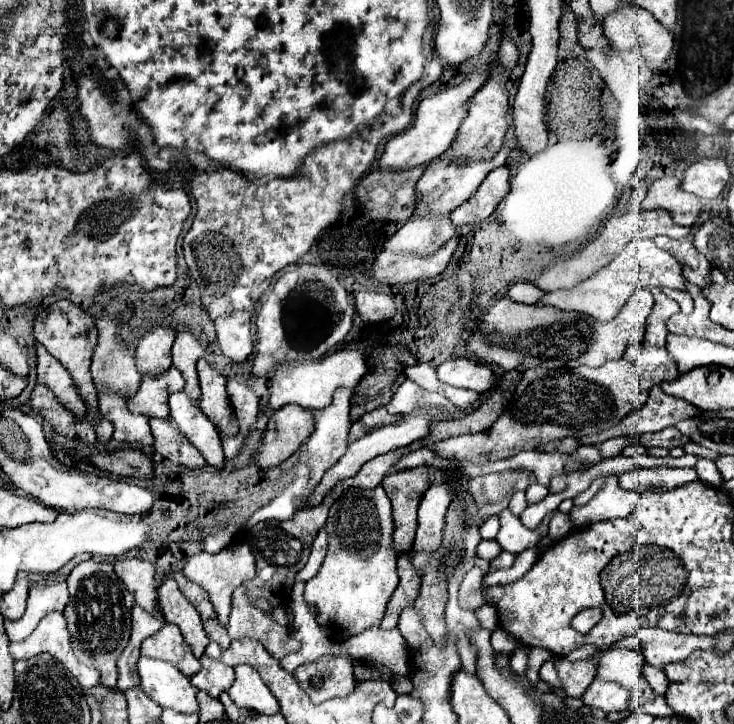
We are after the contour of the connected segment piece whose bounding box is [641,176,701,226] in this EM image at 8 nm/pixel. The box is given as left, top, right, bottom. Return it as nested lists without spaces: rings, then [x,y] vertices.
[[[663,176],[649,186],[649,192],[641,204],[643,210],[667,210],[675,224],[691,226],[701,210],[701,200],[679,190],[679,178]]]

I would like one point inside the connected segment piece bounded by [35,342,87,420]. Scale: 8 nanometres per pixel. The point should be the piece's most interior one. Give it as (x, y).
(50, 371)

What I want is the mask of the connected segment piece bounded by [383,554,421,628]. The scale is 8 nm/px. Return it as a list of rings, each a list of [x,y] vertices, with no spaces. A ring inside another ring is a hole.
[[[409,554],[397,558],[397,572],[399,572],[401,582],[399,582],[397,590],[393,592],[393,598],[387,604],[387,612],[385,612],[385,618],[383,618],[385,628],[395,628],[397,620],[399,620],[399,612],[407,604],[413,604],[417,594],[419,594],[421,578],[419,578],[417,570],[413,568],[413,562],[411,562]]]

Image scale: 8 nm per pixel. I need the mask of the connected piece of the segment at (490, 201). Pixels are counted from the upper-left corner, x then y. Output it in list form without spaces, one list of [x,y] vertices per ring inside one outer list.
[[[499,166],[497,170],[489,172],[479,190],[467,202],[457,206],[449,214],[451,222],[455,226],[461,226],[485,220],[497,208],[497,204],[507,196],[507,192],[509,192],[509,170],[507,166]]]

